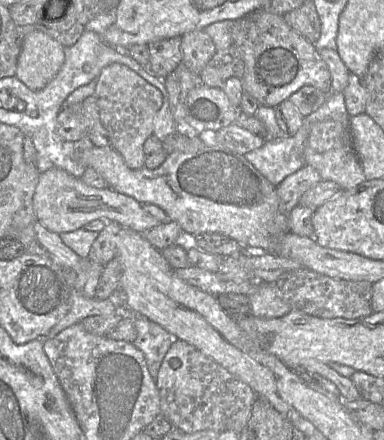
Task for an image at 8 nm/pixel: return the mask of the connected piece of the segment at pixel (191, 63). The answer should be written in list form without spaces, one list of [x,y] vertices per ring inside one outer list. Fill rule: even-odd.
[[[204,30],[184,34],[181,39],[182,63],[199,78],[216,52],[211,37]]]

